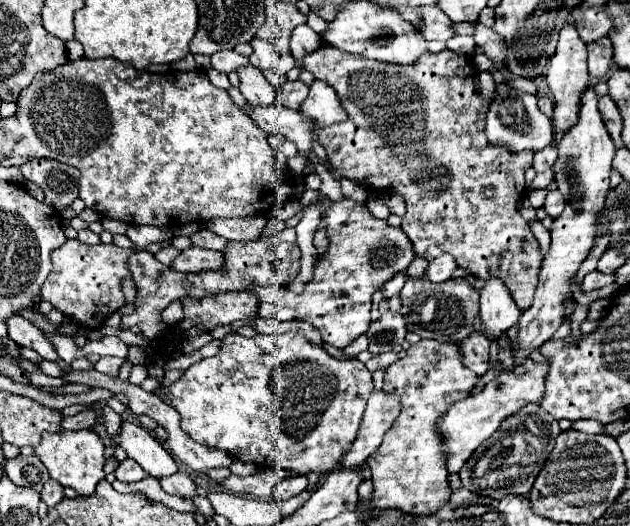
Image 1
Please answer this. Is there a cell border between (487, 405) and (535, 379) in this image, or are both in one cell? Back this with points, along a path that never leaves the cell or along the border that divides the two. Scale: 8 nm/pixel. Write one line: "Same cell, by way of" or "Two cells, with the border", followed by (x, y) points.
Same cell, by way of (509, 396)

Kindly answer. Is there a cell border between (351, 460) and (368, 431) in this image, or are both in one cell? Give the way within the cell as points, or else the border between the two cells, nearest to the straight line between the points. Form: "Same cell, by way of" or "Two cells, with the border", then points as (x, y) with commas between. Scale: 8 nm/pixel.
Same cell, by way of (368, 449)

